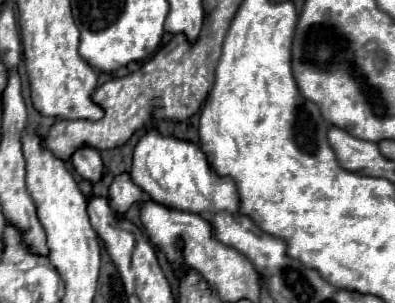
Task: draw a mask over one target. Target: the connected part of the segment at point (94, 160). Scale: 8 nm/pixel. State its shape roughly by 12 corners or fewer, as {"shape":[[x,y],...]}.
{"shape":[[79,147],[69,157],[75,171],[91,183],[101,179],[97,149]]}

